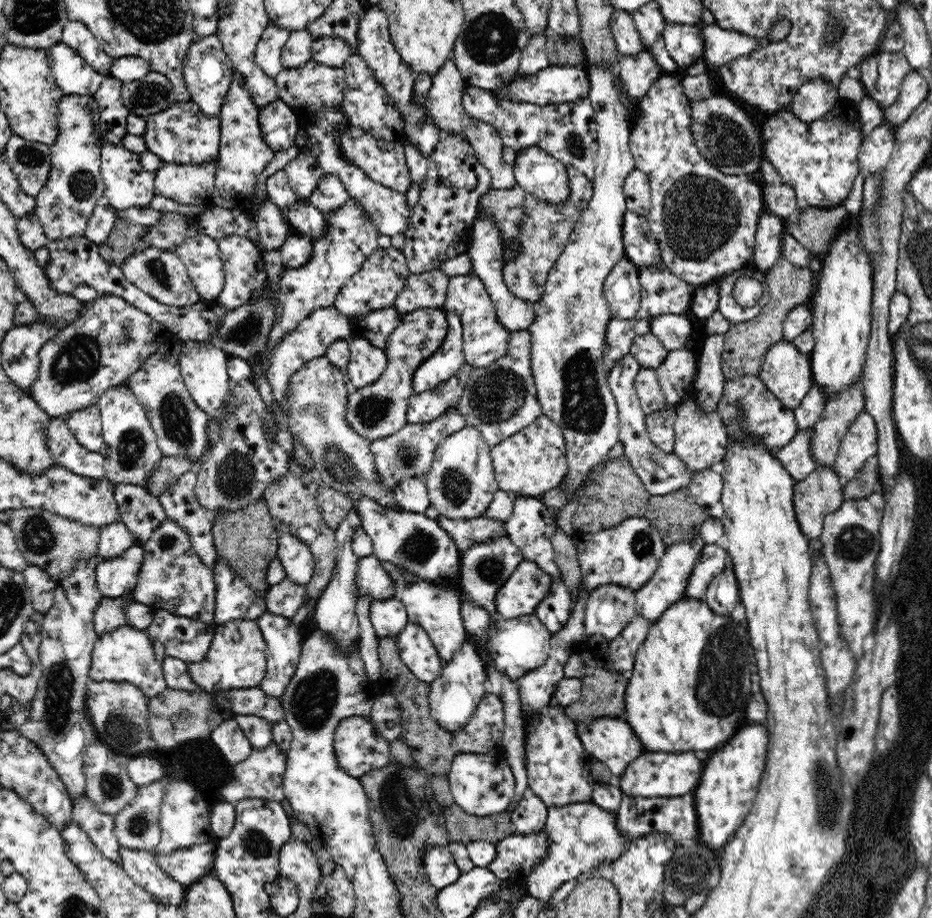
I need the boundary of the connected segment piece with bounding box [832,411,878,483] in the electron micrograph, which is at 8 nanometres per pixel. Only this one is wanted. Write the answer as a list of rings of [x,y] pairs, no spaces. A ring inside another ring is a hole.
[[[862,411],[853,420],[840,442],[838,454],[833,464],[834,471],[843,482],[850,481],[861,471],[870,456],[876,456],[878,427],[874,417]]]

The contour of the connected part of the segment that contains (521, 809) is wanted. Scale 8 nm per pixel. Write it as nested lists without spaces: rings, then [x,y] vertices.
[[[527,795],[510,814],[511,822],[516,826],[515,834],[529,835],[542,831],[548,820],[548,805],[540,796]]]

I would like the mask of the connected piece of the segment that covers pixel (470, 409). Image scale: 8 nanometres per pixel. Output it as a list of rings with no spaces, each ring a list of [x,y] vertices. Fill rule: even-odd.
[[[528,329],[511,332],[508,352],[487,367],[473,367],[457,404],[468,426],[477,428],[491,446],[500,444],[542,415],[531,372],[531,336]]]

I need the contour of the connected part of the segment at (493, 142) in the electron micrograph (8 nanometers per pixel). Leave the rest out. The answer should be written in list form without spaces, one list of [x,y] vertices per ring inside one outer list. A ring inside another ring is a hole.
[[[452,56],[444,61],[443,67],[423,87],[427,95],[427,100],[423,104],[426,111],[430,111],[430,117],[442,132],[454,132],[472,145],[478,162],[490,172],[490,188],[514,188],[517,184],[516,175],[512,167],[502,159],[503,142],[498,131],[491,124],[472,118],[463,107],[462,94],[467,85]]]

